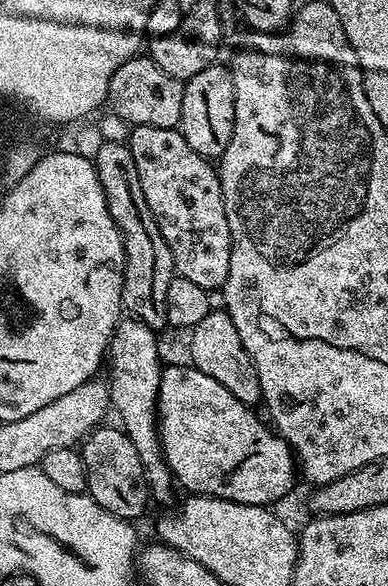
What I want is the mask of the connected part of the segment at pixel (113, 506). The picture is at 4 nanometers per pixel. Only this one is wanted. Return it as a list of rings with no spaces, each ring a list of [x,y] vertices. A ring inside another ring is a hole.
[[[99,425],[86,436],[80,447],[86,474],[86,491],[108,513],[127,521],[138,521],[146,511],[152,496],[146,486],[146,470],[136,453],[136,445],[126,436],[121,426]]]

